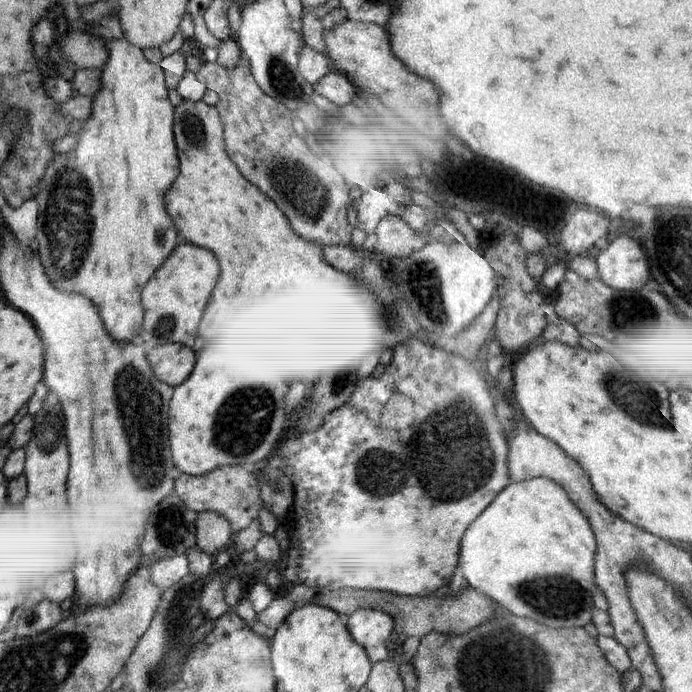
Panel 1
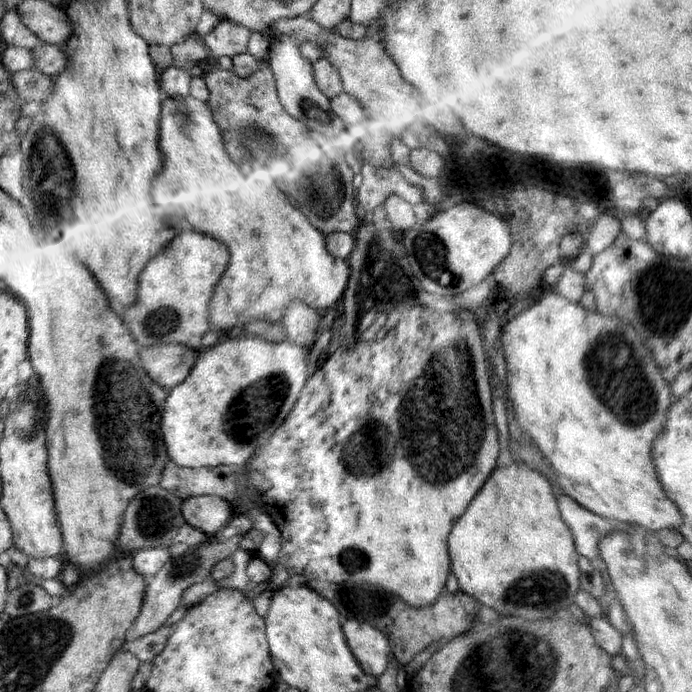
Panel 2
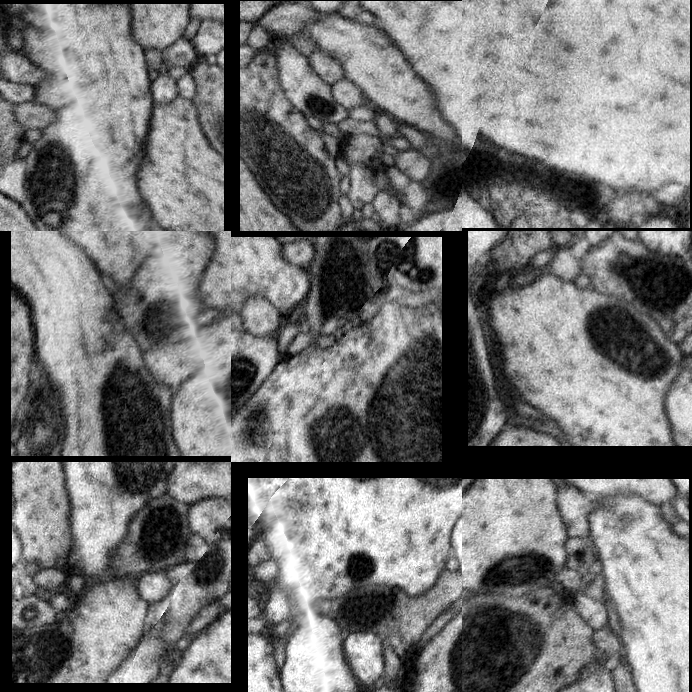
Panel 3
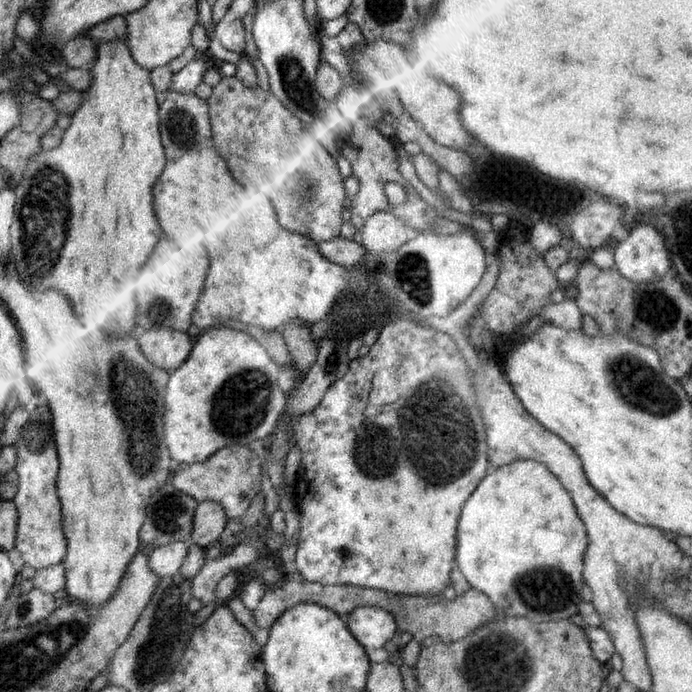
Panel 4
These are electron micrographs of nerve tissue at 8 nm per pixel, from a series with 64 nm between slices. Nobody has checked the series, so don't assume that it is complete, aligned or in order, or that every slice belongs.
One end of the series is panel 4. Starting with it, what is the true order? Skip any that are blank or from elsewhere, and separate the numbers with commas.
4, 1, 2, 3

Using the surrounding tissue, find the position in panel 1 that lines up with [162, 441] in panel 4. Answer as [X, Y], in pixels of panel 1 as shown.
[165, 452]

